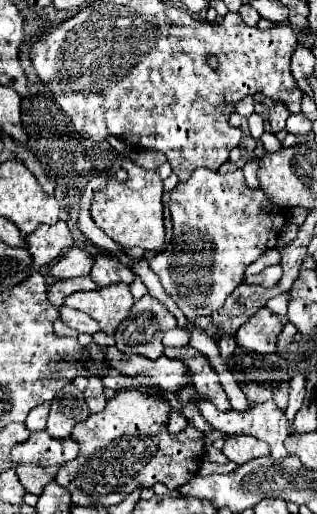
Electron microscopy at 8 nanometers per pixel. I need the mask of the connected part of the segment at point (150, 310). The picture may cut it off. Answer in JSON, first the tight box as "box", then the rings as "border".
{"box":[114,295,176,359],"border":[[[144,295],[118,325],[114,333],[116,347],[122,353],[138,353],[148,359],[158,359],[164,353],[162,335],[172,327],[176,327],[174,315],[160,301]]]}

